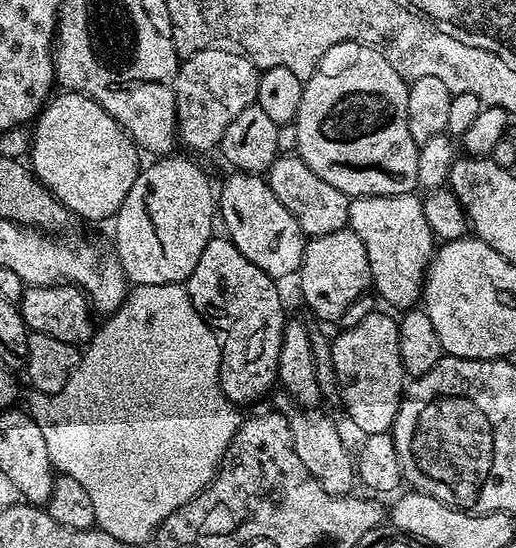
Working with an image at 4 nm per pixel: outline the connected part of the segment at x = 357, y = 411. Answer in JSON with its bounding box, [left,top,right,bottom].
[331,311,408,433]

